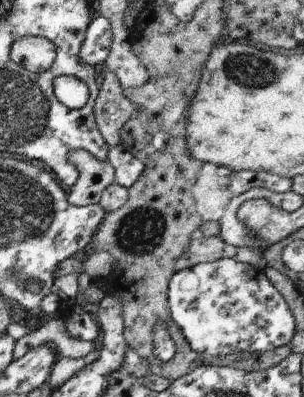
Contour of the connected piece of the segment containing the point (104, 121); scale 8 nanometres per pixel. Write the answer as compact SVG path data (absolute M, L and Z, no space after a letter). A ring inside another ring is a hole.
M104 71L100 95L95 101L94 113L98 129L109 147L121 144L120 130L131 119L138 117L138 105L124 97L123 87L112 71Z

